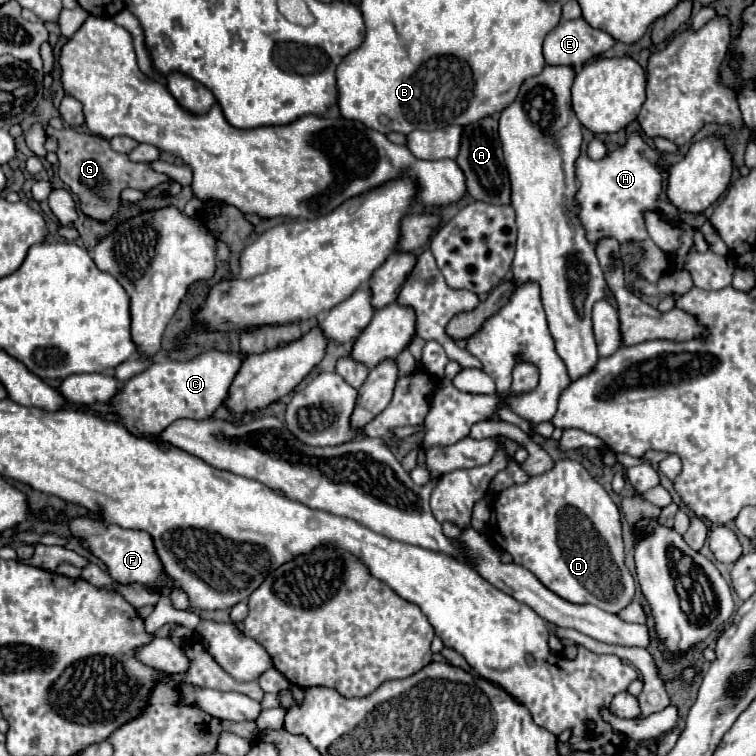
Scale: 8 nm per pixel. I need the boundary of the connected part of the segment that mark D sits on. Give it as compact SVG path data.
M556 460L552 470L530 476L528 482L502 490L496 496L490 518L492 522L488 524L488 532L492 532L492 542L496 542L500 550L508 550L516 564L530 570L548 590L560 598L574 604L594 604L612 614L630 604L634 596L634 578L624 564L618 506L580 462Z

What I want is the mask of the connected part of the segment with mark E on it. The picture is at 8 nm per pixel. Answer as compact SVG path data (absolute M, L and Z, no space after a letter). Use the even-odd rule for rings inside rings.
M582 18L560 22L544 38L544 58L552 66L582 68L584 62L596 58L614 46L614 38L602 30L594 30Z

